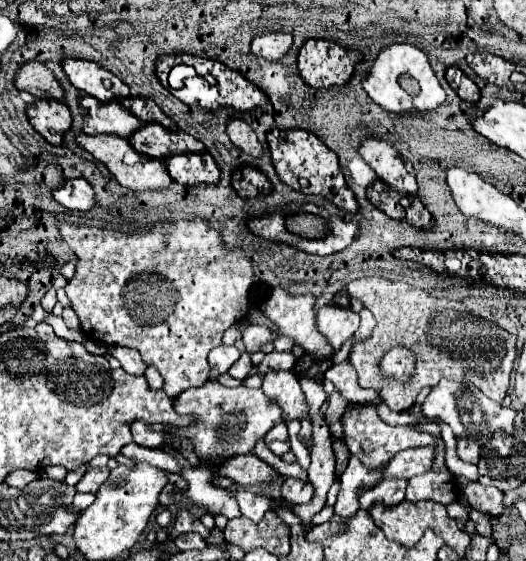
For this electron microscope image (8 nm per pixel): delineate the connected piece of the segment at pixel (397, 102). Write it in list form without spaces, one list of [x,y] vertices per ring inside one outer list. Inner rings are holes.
[[[391,45],[387,49],[383,49],[377,57],[377,61],[373,63],[373,69],[369,73],[369,77],[363,81],[363,89],[369,93],[369,97],[379,105],[383,107],[385,111],[389,113],[405,113],[405,111],[413,111],[413,109],[419,109],[419,111],[433,111],[437,107],[441,107],[445,103],[445,91],[443,87],[439,85],[431,65],[429,65],[429,59],[427,55],[417,49],[415,45]],[[401,75],[411,75],[419,81],[421,85],[421,93],[417,97],[411,97],[409,93],[403,91],[403,87],[399,85],[399,77]]]

